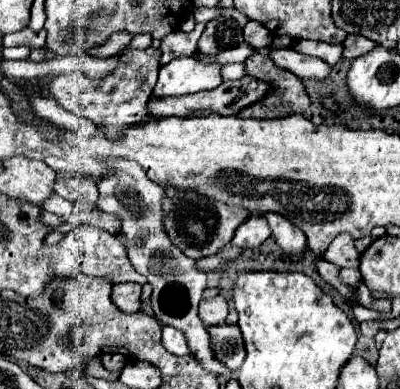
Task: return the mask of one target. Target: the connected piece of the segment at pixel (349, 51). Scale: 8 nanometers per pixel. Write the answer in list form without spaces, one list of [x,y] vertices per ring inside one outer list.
[[[348,35],[348,39],[344,41],[344,57],[356,59],[366,55],[366,51],[372,51],[374,47],[378,47],[378,43],[364,39],[364,35]]]

